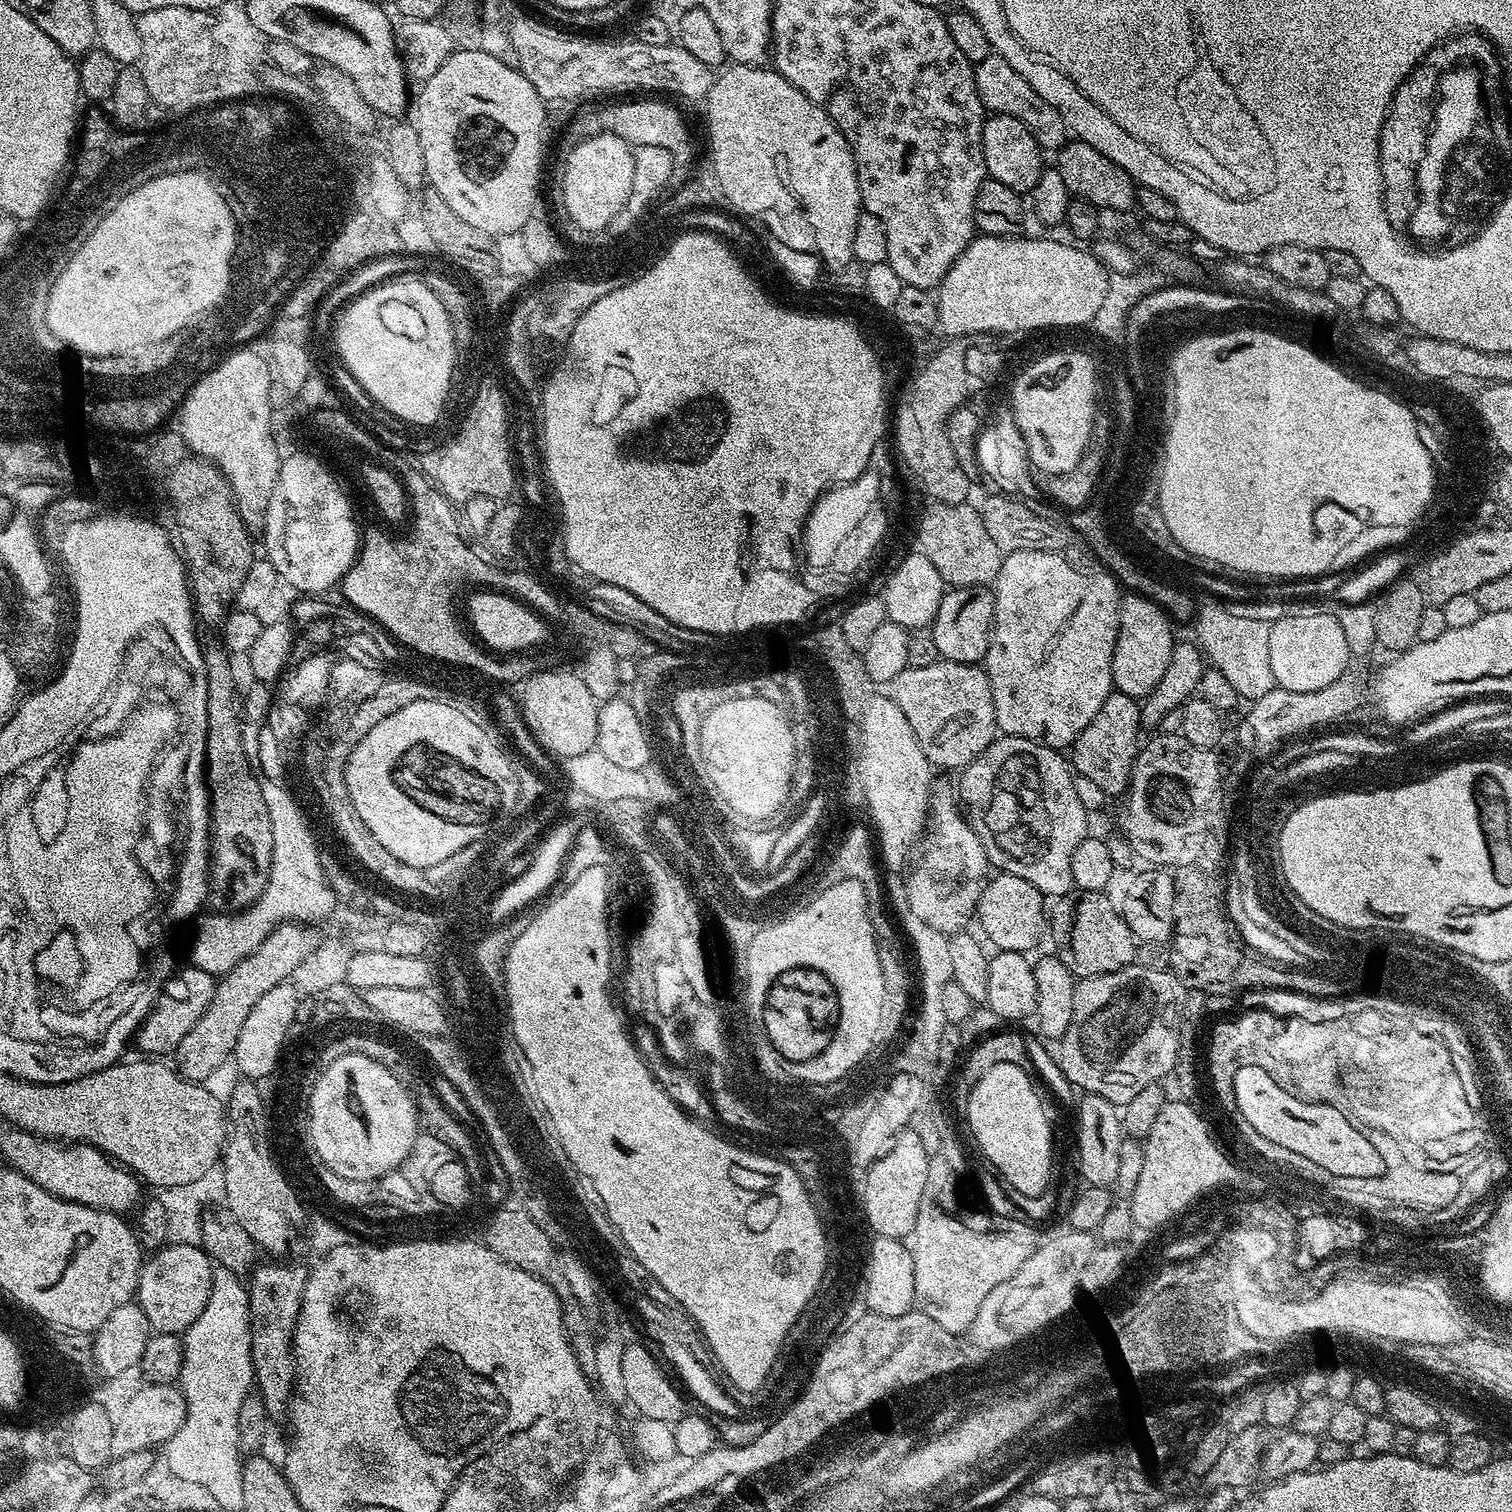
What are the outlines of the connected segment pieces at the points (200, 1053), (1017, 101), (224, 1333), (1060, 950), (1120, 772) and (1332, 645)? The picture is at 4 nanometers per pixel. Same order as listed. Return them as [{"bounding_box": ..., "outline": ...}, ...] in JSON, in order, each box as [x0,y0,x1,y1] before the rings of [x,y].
[{"bounding_box":[174,923,309,1082],"outline":[[[284,923],[279,924],[245,960],[239,960],[229,972],[219,977],[214,998],[210,1006],[206,1006],[206,1014],[194,1022],[194,1030],[190,1030],[190,1034],[186,1034],[176,1047],[174,1064],[184,1079],[208,1082],[227,1060],[229,1063],[233,1059],[238,1034],[242,1034],[242,1026],[250,1010],[254,1010],[258,998],[262,998],[266,990],[274,990],[274,986],[284,983],[286,973],[300,961],[308,940],[309,934],[289,928]]]},{"bounding_box":[974,54,1070,150],"outline":[[[989,54],[982,63],[975,65],[974,71],[976,92],[989,113],[1018,118],[1018,122],[1022,122],[1022,126],[1026,126],[1026,130],[1030,130],[1030,134],[1034,134],[1041,149],[1059,150],[1068,143],[1070,133],[1066,122],[1062,122],[1062,114],[1058,114],[1058,110],[1054,110],[1054,106],[1050,106],[1050,102],[1038,98],[1038,94],[1034,94],[1034,90],[1030,90],[1030,85],[1006,63],[1006,58],[1002,58],[998,54]]]},{"bounding_box":[163,1266,254,1509],"outline":[[[219,1266],[213,1267],[212,1285],[210,1286],[210,1298],[206,1302],[206,1306],[202,1310],[202,1314],[198,1314],[198,1318],[188,1331],[183,1333],[182,1341],[184,1343],[184,1364],[181,1366],[181,1374],[178,1379],[178,1387],[180,1393],[184,1395],[184,1401],[188,1407],[186,1418],[182,1422],[182,1426],[174,1434],[174,1438],[170,1438],[163,1448],[168,1451],[171,1460],[171,1468],[175,1468],[176,1473],[180,1476],[187,1477],[188,1480],[196,1480],[196,1483],[207,1485],[211,1488],[211,1492],[215,1493],[216,1498],[227,1509],[239,1509],[242,1500],[242,1453],[240,1450],[240,1431],[238,1430],[238,1410],[242,1406],[244,1399],[253,1391],[254,1377],[252,1374],[252,1327],[250,1326],[250,1302],[248,1301],[248,1290],[241,1273],[234,1270],[226,1270]]]},{"bounding_box":[1050,890,1138,976],"outline":[[[1073,890],[1059,897],[1050,908],[1050,936],[1056,943],[1055,955],[1072,972],[1073,976],[1101,976],[1117,972],[1137,963],[1138,941],[1124,921],[1121,909],[1112,905],[1104,892]]]},{"bounding_box":[1070,690,1142,797],"outline":[[[1114,690],[1108,695],[1106,702],[1102,702],[1098,714],[1094,714],[1090,726],[1086,726],[1086,730],[1082,730],[1082,734],[1078,734],[1078,738],[1072,743],[1070,763],[1075,775],[1091,778],[1102,789],[1105,797],[1123,797],[1128,791],[1132,767],[1136,764],[1136,753],[1142,747],[1140,711],[1141,705],[1137,697]]]},{"bounding_box":[1270,611,1350,692],"outline":[[[1331,611],[1307,618],[1279,618],[1270,630],[1270,666],[1277,685],[1286,691],[1316,692],[1347,672],[1350,657],[1342,626]]]}]

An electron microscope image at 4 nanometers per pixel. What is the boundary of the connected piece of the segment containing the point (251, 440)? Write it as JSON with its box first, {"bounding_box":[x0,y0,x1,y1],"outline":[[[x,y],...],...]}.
{"bounding_box":[184,351,282,530],"outline":[[[244,351],[236,352],[206,373],[185,399],[188,405],[187,411],[184,411],[184,433],[187,433],[188,440],[197,453],[204,453],[205,458],[210,456],[224,468],[223,478],[232,489],[236,509],[240,511],[244,526],[249,530],[260,530],[264,527],[266,510],[270,506],[270,494],[274,494],[282,459],[282,453],[276,448],[277,441],[268,435],[267,399],[271,390],[269,379],[269,373],[261,360],[245,354]]]}

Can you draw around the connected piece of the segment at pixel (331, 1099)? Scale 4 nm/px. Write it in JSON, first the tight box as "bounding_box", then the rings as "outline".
{"bounding_box":[309,1052,418,1180],"outline":[[[350,1052],[334,1062],[313,1086],[309,1102],[312,1148],[318,1152],[322,1162],[343,1178],[378,1180],[404,1161],[410,1150],[416,1147],[418,1133],[417,1101],[413,1093],[404,1089],[405,1081],[395,1072],[384,1068],[378,1061]]]}

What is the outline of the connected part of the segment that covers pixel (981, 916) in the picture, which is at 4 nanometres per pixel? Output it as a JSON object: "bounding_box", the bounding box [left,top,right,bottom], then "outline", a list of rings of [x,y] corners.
{"bounding_box":[978,872,1046,953],"outline":[[[1000,872],[994,876],[985,883],[978,905],[978,921],[981,930],[988,935],[987,943],[992,943],[993,949],[1002,952],[1031,953],[1040,935],[1046,932],[1045,897],[1034,886],[1030,886],[1026,878],[1018,878],[1009,872]]]}

